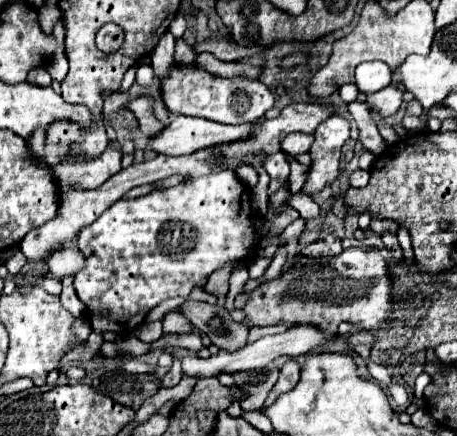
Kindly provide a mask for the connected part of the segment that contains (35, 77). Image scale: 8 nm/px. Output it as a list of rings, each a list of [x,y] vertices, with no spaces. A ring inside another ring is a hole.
[[[39,67],[39,69],[35,69],[35,71],[29,73],[29,81],[33,85],[39,85],[39,87],[49,87],[51,85],[51,75],[47,73],[45,67]]]

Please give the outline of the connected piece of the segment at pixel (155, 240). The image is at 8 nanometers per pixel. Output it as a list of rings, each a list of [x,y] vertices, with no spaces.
[[[233,171],[185,179],[177,187],[113,203],[95,223],[81,229],[77,237],[79,249],[87,255],[87,265],[75,275],[75,291],[87,305],[91,327],[99,333],[129,333],[143,323],[145,315],[163,299],[187,297],[203,277],[209,277],[227,261],[247,259],[259,239],[251,215],[249,191]]]

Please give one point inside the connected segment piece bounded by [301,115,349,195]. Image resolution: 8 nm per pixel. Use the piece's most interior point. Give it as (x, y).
(333, 132)

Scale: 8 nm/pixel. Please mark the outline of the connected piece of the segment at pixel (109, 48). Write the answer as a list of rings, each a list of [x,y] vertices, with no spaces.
[[[105,23],[96,34],[95,42],[98,49],[105,53],[113,53],[121,47],[121,27],[115,23]]]

